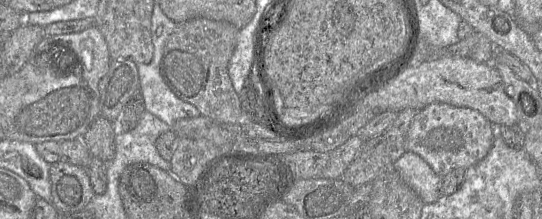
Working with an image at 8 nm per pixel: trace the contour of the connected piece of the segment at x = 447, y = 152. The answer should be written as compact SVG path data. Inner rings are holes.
M432 103L418 111L409 126L405 150L424 159L440 177L456 168L469 168L486 157L494 140L494 125L474 109Z

